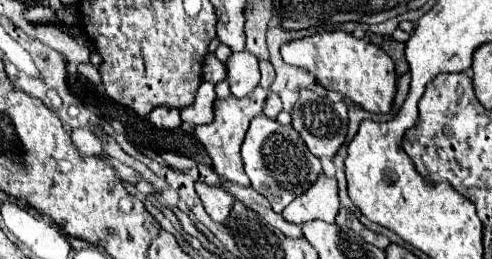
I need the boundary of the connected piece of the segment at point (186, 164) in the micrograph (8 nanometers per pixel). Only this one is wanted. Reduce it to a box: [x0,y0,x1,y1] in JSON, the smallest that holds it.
[163,153,197,171]

